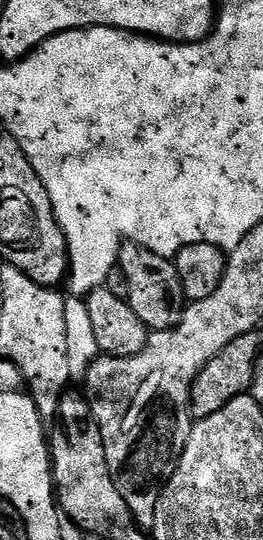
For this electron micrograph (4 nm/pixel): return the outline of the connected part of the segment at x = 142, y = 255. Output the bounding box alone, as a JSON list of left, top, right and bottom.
[117,241,188,330]

